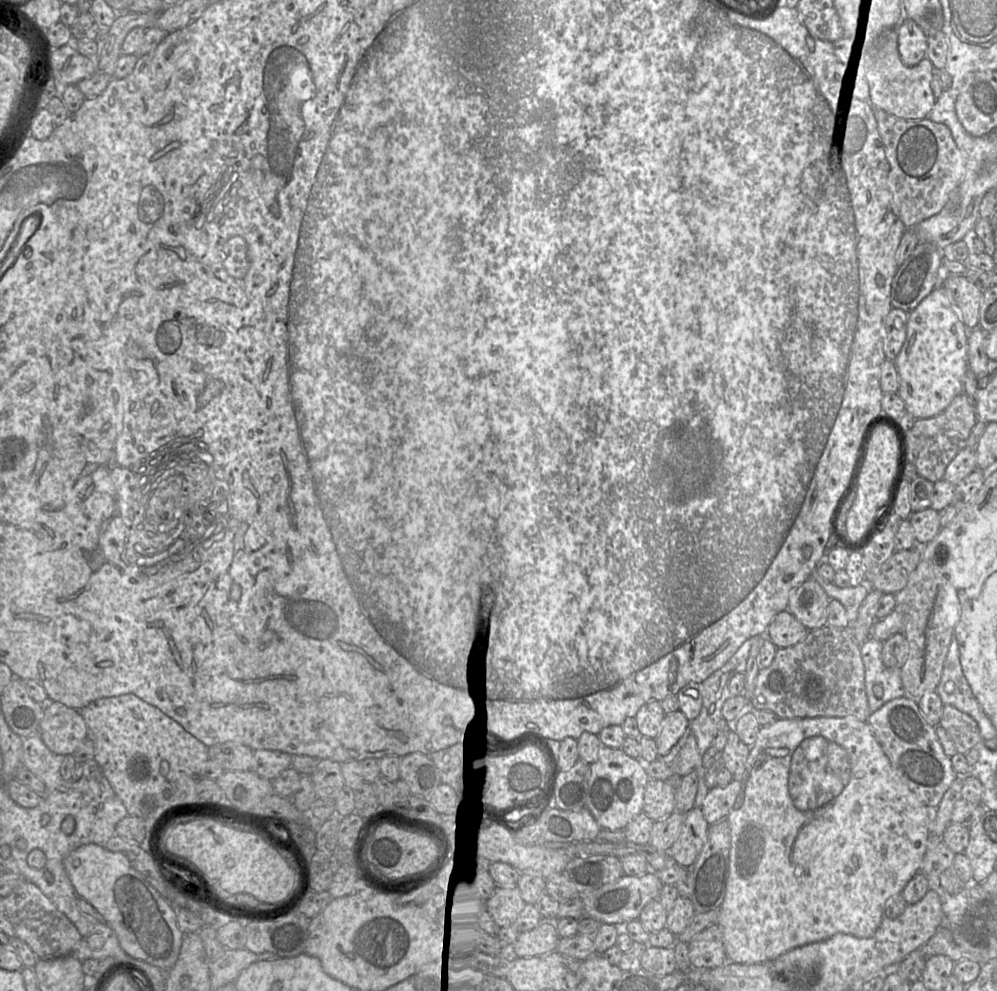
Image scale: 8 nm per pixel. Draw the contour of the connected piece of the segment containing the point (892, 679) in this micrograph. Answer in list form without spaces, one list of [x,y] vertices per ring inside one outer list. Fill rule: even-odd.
[[[871,637],[860,646],[867,700],[871,712],[890,700],[906,695],[900,669],[890,668],[884,664],[882,647],[882,641]]]

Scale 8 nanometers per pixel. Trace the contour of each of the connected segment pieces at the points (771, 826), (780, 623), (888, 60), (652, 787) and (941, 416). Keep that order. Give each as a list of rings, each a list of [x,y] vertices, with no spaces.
[[[854,716],[776,719],[760,728],[746,762],[745,775],[736,802],[726,817],[730,826],[730,873],[724,901],[718,911],[717,925],[723,933],[723,943],[729,962],[756,964],[773,962],[782,954],[826,940],[837,933],[858,938],[874,935],[885,918],[887,900],[901,894],[909,880],[921,871],[928,848],[932,810],[922,803],[898,778],[870,725]]]
[[[779,612],[769,624],[764,635],[777,648],[793,646],[804,640],[809,630],[790,612]]]
[[[889,30],[870,44],[868,97],[877,109],[903,119],[922,119],[933,109],[937,97],[932,89],[934,67],[923,58],[913,66],[903,64],[898,51],[898,30]]]
[[[649,779],[644,792],[643,811],[654,821],[676,811],[675,789],[664,780]]]
[[[964,392],[958,394],[939,414],[929,418],[915,419],[912,427],[906,431],[906,451],[907,460],[914,465],[918,476],[933,483],[942,480],[948,464],[962,448],[966,447],[966,441],[977,421],[974,401]]]

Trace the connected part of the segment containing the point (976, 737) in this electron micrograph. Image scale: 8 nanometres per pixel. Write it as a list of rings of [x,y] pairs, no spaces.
[[[944,705],[938,727],[943,728],[949,735],[957,753],[966,754],[981,740],[976,721],[951,705]]]

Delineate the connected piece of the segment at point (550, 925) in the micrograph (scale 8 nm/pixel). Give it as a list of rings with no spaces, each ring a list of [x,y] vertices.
[[[543,921],[535,929],[521,932],[514,949],[518,958],[530,958],[557,951],[560,942],[554,921]]]

